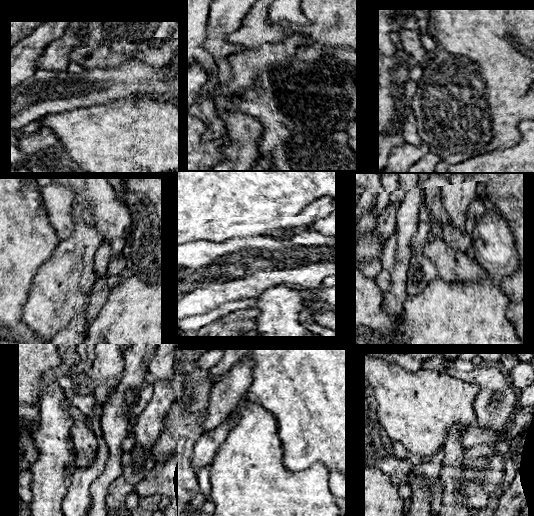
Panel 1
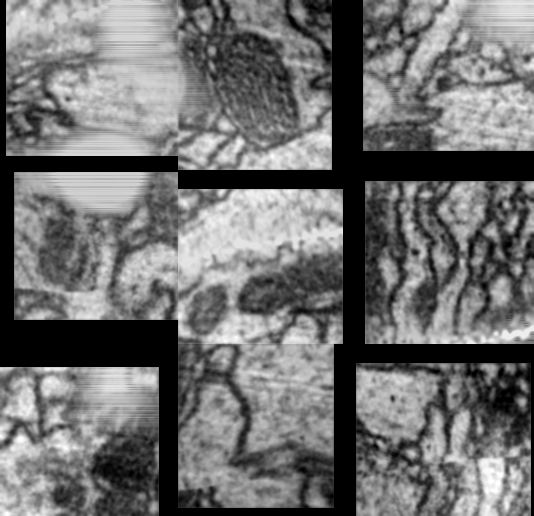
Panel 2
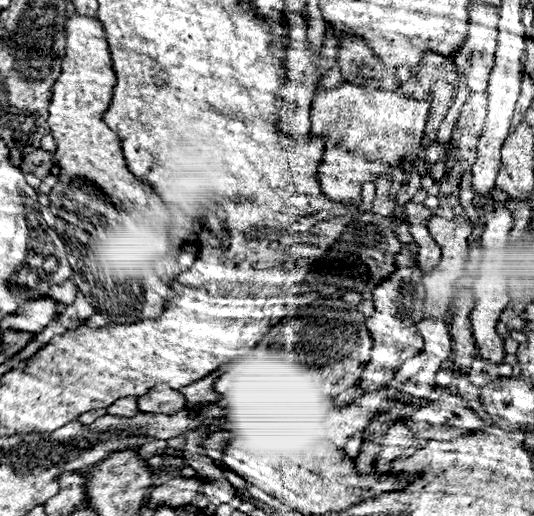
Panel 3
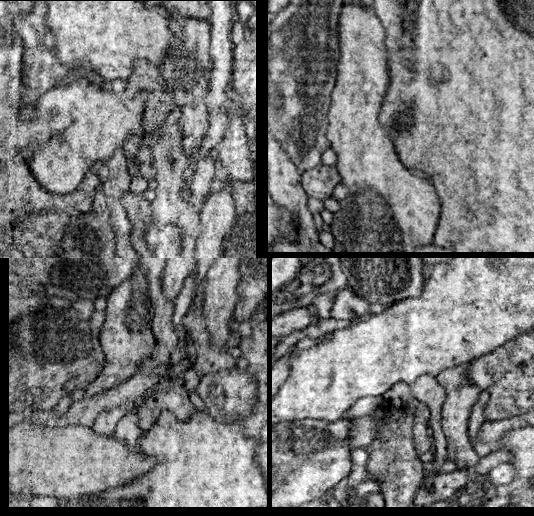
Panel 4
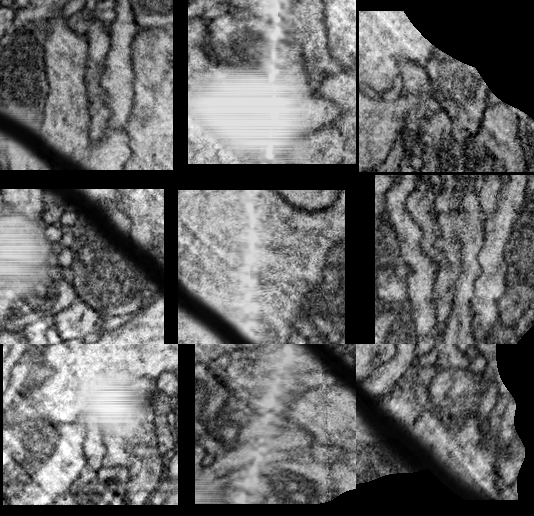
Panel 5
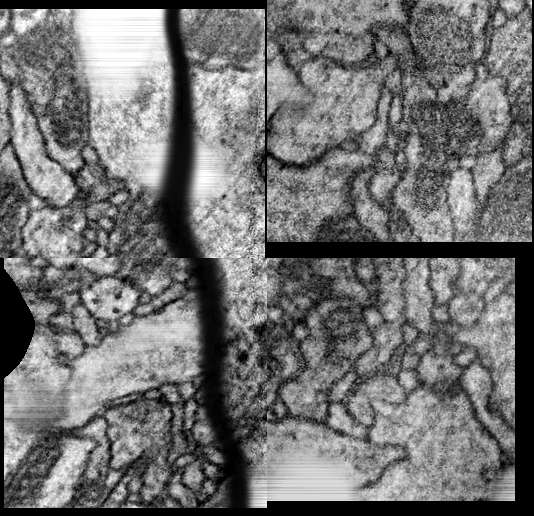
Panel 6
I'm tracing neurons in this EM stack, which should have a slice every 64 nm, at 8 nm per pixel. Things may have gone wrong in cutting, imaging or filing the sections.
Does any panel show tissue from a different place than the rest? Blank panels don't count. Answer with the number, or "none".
none

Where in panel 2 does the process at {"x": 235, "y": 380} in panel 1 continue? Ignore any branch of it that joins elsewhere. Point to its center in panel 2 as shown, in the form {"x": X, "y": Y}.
{"x": 220, "y": 360}

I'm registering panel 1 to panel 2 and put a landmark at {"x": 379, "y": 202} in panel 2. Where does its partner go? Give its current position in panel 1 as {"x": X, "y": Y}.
{"x": 350, "y": 31}

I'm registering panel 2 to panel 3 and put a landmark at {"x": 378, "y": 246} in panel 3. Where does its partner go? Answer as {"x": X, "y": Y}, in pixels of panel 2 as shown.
{"x": 387, "y": 250}

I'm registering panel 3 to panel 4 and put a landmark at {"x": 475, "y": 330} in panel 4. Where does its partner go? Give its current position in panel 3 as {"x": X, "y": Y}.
{"x": 209, "y": 353}

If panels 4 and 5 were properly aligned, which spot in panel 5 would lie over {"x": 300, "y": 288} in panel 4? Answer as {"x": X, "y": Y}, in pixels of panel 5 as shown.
{"x": 28, "y": 308}

